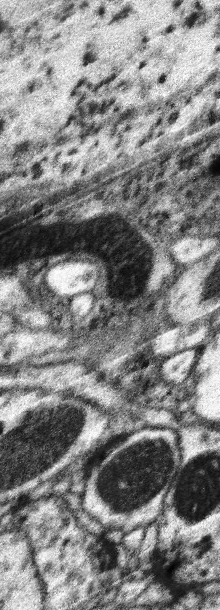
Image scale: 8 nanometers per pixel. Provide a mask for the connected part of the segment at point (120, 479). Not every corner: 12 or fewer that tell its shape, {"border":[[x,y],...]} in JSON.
{"border":[[141,424],[89,468],[84,510],[129,534],[163,517],[177,427]]}

